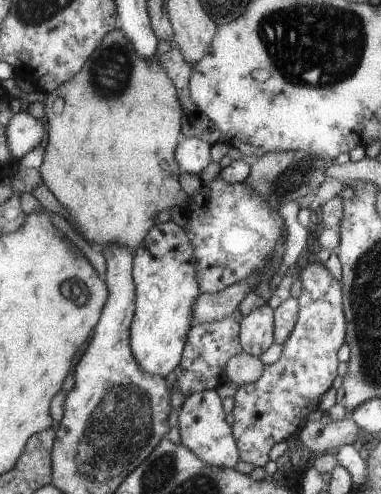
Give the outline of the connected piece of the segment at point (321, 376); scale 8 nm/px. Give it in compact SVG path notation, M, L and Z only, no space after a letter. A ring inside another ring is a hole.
M307 259L297 275L301 283L301 293L296 299L298 304L297 320L291 333L282 344L281 355L272 365L266 365L256 381L239 386L233 395L234 407L231 432L241 462L256 467L268 464L268 452L278 442L298 434L304 427L305 418L318 409L321 395L325 393L337 376L337 351L344 345L345 319L341 284L327 269L315 259Z

